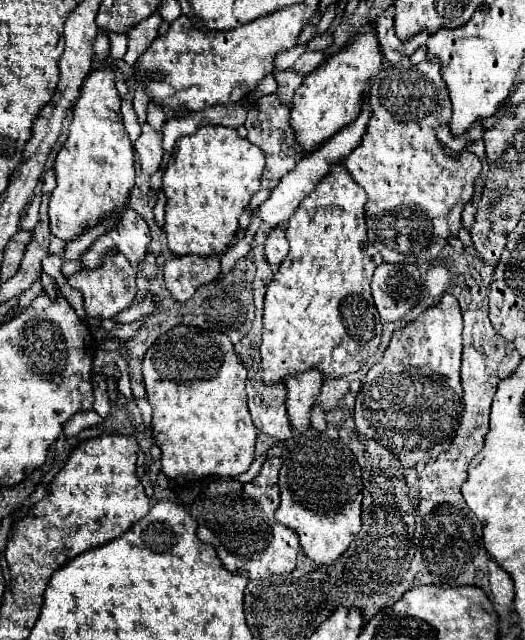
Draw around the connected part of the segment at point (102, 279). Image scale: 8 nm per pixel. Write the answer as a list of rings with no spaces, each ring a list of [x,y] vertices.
[[[114,253],[110,257],[104,257],[104,263],[94,269],[94,273],[76,271],[68,277],[68,285],[78,289],[84,295],[84,309],[88,317],[94,319],[114,319],[120,311],[128,309],[134,303],[136,297],[136,271],[126,261],[126,257],[120,257],[120,253]]]

